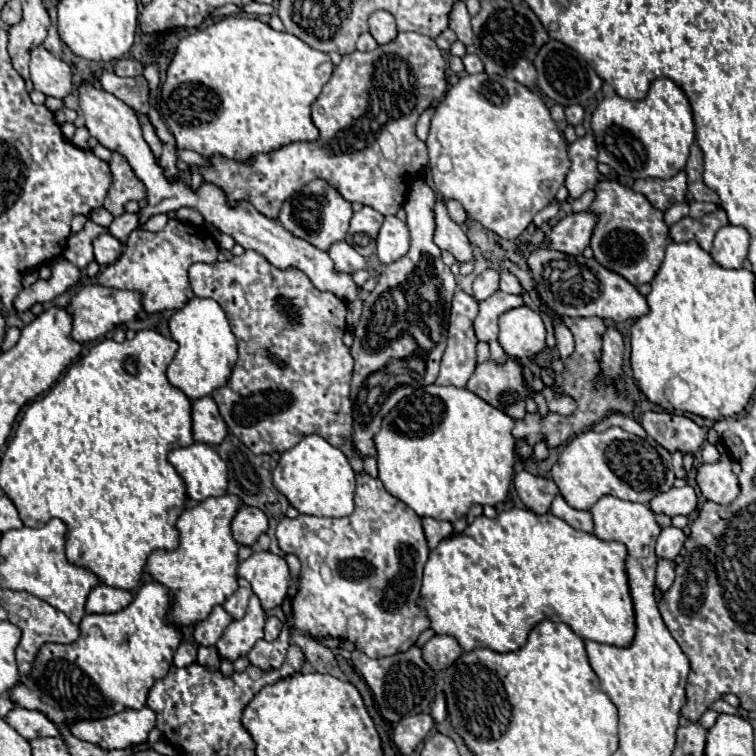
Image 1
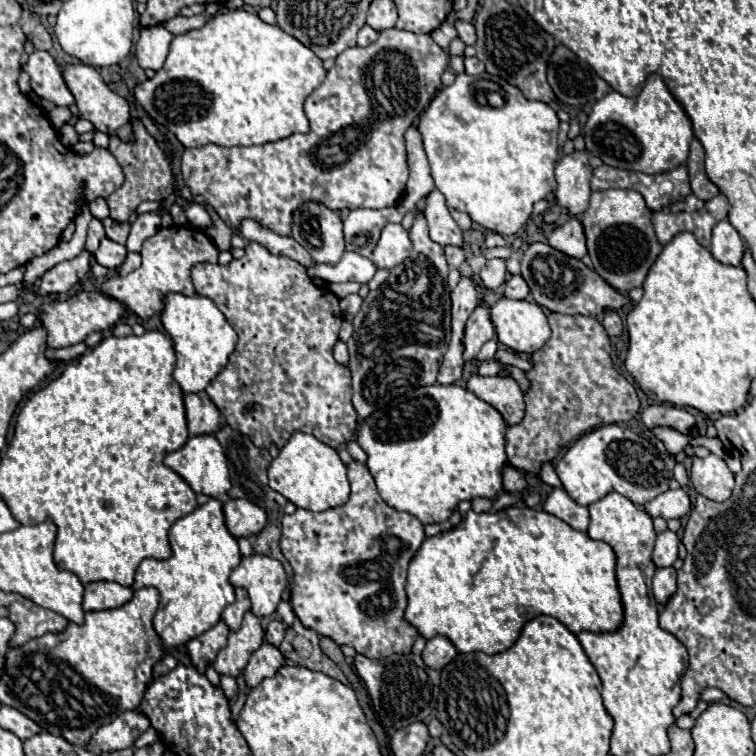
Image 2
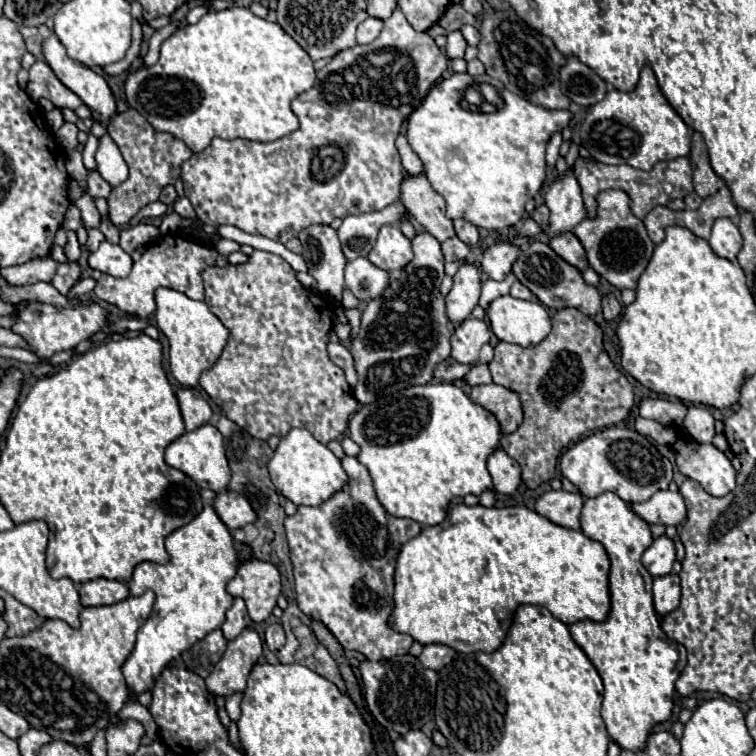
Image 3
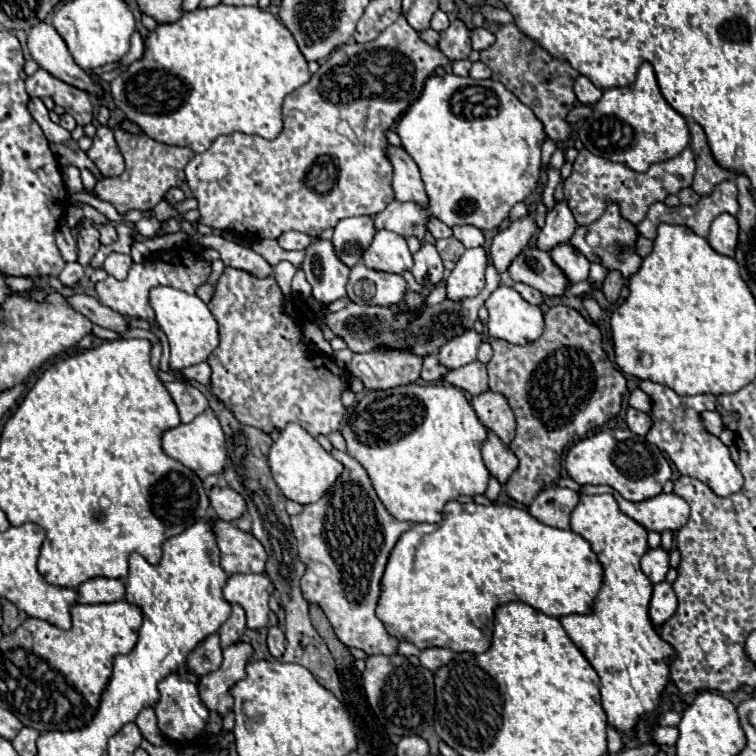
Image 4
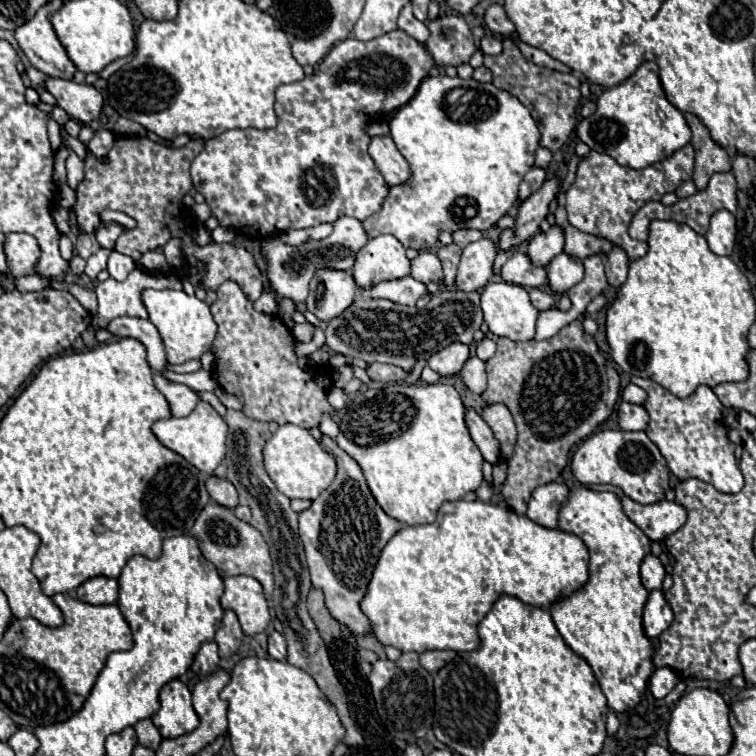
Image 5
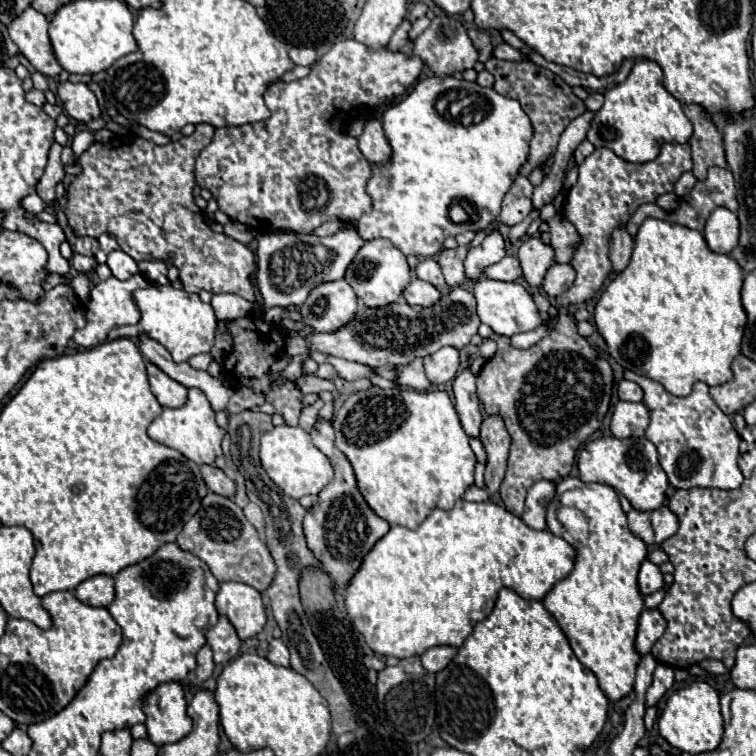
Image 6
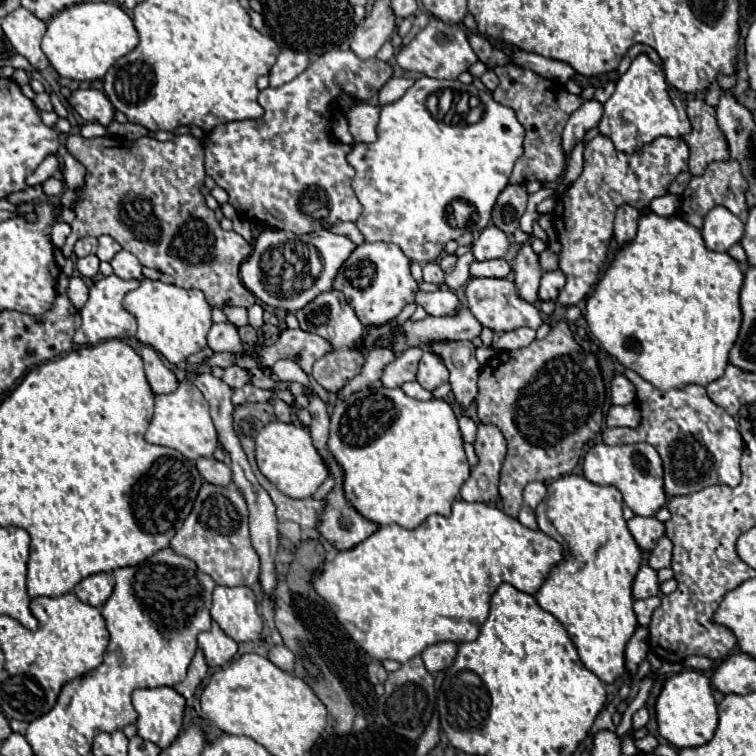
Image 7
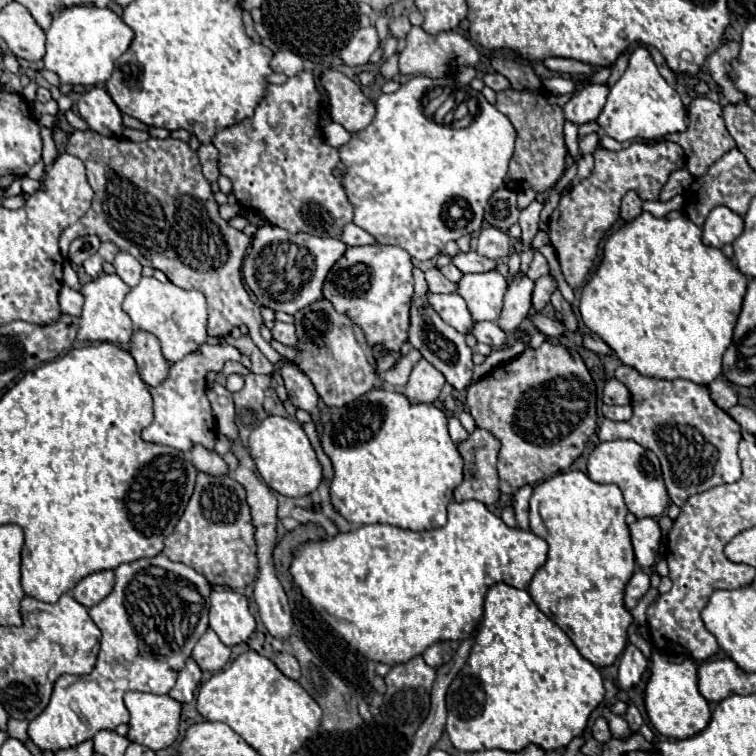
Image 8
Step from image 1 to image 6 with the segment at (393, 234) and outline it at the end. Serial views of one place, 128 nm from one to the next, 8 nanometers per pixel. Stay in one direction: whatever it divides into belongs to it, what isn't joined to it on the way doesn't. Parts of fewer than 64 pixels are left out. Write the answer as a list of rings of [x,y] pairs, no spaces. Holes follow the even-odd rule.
[[[376,238],[376,240],[368,240],[360,252],[356,254],[356,258],[352,260],[352,264],[346,270],[346,282],[354,288],[356,296],[364,302],[364,306],[368,308],[378,308],[378,306],[386,306],[390,302],[396,302],[402,294],[402,290],[410,284],[412,276],[410,276],[410,266],[406,262],[406,256],[388,240],[384,238]]]

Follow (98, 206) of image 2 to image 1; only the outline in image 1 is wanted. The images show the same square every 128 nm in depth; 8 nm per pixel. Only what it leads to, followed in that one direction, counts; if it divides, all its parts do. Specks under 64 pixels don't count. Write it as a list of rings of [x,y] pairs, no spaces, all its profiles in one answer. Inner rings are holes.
[[[96,208],[96,210],[92,210],[92,214],[90,214],[88,218],[90,218],[92,222],[96,222],[96,224],[100,224],[100,226],[108,228],[114,216],[112,216],[112,214],[110,214],[106,208]]]

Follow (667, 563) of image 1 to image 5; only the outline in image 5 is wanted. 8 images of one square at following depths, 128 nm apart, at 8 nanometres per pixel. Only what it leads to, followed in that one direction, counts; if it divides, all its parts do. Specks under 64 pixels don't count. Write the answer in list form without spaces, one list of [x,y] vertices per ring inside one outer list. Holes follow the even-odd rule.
[[[652,590],[644,606],[644,630],[648,638],[658,638],[674,620],[672,608],[662,590]]]

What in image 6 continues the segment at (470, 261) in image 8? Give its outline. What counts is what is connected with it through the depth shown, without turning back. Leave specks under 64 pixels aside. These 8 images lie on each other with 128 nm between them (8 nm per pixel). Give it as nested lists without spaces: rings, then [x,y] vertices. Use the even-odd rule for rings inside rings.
[[[504,256],[498,264],[492,264],[490,268],[486,268],[486,276],[492,280],[506,280],[506,282],[520,280],[522,278],[520,260],[516,256]]]

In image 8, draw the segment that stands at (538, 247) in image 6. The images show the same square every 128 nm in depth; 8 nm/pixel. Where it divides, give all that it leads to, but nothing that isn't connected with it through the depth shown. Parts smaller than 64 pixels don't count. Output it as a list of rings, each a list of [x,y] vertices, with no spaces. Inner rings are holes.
[[[516,272],[510,278],[510,286],[504,296],[504,310],[496,322],[502,330],[512,332],[522,324],[522,320],[532,310],[532,290],[534,290],[534,280],[530,280],[528,274]]]

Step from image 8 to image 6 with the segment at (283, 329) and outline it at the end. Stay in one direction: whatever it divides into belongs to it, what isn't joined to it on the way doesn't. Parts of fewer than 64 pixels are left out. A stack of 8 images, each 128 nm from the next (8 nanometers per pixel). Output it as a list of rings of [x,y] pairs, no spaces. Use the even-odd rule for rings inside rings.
[[[456,286],[450,292],[442,294],[442,298],[430,306],[416,312],[406,300],[392,302],[392,306],[382,308],[360,308],[356,318],[334,330],[332,334],[314,334],[308,336],[308,344],[330,356],[338,356],[344,360],[354,360],[366,366],[382,366],[382,364],[398,364],[406,366],[412,358],[424,358],[440,350],[442,346],[454,346],[462,350],[470,344],[470,338],[478,332],[478,314],[476,314],[476,298],[468,294],[468,290]]]

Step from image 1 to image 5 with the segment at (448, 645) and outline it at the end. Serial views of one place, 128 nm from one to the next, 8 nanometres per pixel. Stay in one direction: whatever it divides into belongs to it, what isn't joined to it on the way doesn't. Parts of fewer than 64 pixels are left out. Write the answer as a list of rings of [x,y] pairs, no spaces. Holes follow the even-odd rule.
[[[428,650],[428,652],[422,652],[422,654],[420,654],[420,664],[422,664],[426,670],[436,672],[436,670],[440,670],[442,666],[446,666],[454,656],[456,656],[454,650]]]

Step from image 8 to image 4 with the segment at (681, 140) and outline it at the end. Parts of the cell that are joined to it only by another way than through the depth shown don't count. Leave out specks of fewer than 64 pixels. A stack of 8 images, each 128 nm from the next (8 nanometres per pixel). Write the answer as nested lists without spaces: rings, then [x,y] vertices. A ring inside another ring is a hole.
[[[688,122],[690,126],[690,148],[696,156],[696,174],[694,174],[694,182],[692,182],[692,188],[694,192],[698,192],[700,196],[706,196],[710,194],[720,182],[724,180],[730,180],[734,178],[732,172],[720,168],[714,158],[712,158],[712,152],[710,152],[710,146],[706,142],[706,134],[702,130],[700,124],[696,122]]]

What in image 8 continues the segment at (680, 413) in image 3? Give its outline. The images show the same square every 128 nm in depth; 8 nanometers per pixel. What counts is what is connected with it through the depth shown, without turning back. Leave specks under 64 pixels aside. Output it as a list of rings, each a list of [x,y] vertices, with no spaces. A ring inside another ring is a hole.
[[[610,378],[604,388],[604,404],[630,404],[628,388],[620,380]]]

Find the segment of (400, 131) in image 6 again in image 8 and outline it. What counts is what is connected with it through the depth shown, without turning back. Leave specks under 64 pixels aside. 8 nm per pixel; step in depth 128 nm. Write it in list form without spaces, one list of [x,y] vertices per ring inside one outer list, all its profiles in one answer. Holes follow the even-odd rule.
[[[424,75],[414,76],[412,80],[402,84],[398,92],[382,94],[376,100],[376,116],[372,124],[362,132],[352,134],[352,140],[338,148],[340,160],[346,166],[344,188],[354,206],[354,224],[366,230],[368,234],[372,234],[378,244],[400,246],[416,260],[432,260],[434,256],[442,254],[442,248],[448,240],[460,238],[460,230],[448,228],[442,218],[442,208],[450,200],[464,200],[472,212],[472,220],[468,220],[462,232],[472,234],[480,230],[488,198],[498,188],[504,186],[504,178],[508,174],[508,162],[514,154],[514,142],[516,142],[516,130],[508,120],[508,116],[498,112],[496,106],[492,106],[482,96],[478,96],[478,116],[466,128],[452,128],[428,118],[420,104],[422,96],[428,90],[446,86],[453,89],[462,88],[466,92],[471,89],[469,86],[456,83],[450,76],[445,77],[434,80]]]

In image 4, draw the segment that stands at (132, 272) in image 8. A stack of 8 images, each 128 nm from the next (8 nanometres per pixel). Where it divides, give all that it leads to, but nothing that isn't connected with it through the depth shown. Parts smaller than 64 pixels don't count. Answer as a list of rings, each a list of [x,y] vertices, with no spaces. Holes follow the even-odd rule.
[[[110,252],[102,264],[102,270],[108,272],[110,276],[114,276],[116,280],[124,280],[128,276],[132,258],[126,254],[118,254],[118,252]]]

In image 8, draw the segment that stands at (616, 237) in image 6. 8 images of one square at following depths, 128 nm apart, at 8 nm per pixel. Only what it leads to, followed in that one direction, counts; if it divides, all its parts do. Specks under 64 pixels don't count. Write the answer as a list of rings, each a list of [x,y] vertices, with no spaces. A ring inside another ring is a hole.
[[[628,192],[622,198],[622,208],[620,208],[620,218],[624,222],[632,222],[632,218],[636,218],[642,212],[642,200],[638,198],[636,192]]]

